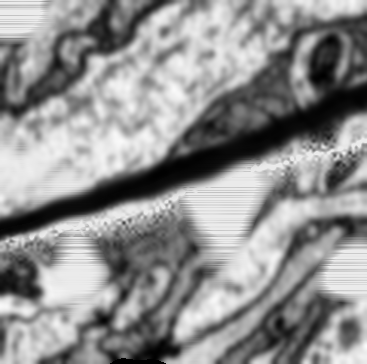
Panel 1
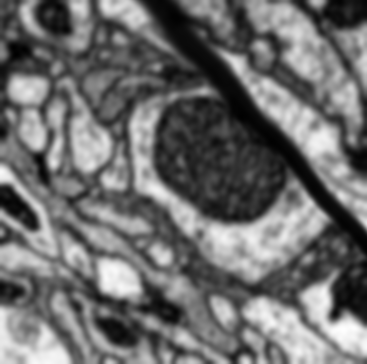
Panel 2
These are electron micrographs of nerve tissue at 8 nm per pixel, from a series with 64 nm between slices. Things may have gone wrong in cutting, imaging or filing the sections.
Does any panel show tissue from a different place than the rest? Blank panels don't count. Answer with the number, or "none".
none

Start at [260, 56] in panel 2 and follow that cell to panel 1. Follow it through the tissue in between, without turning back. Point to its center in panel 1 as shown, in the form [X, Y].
[70, 52]

